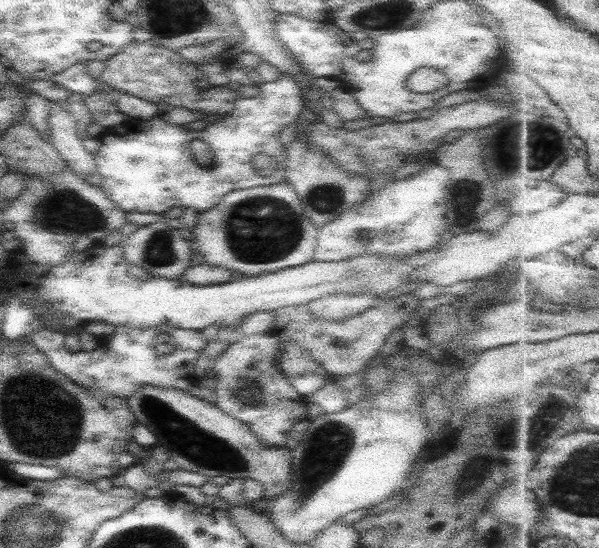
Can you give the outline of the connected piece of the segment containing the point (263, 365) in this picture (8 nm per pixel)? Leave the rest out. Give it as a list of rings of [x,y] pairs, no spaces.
[[[275,332],[250,335],[229,343],[213,368],[217,373],[214,378],[216,406],[240,419],[251,429],[253,435],[269,447],[285,446],[295,423],[308,419],[308,404],[279,369],[281,352],[282,341]]]

